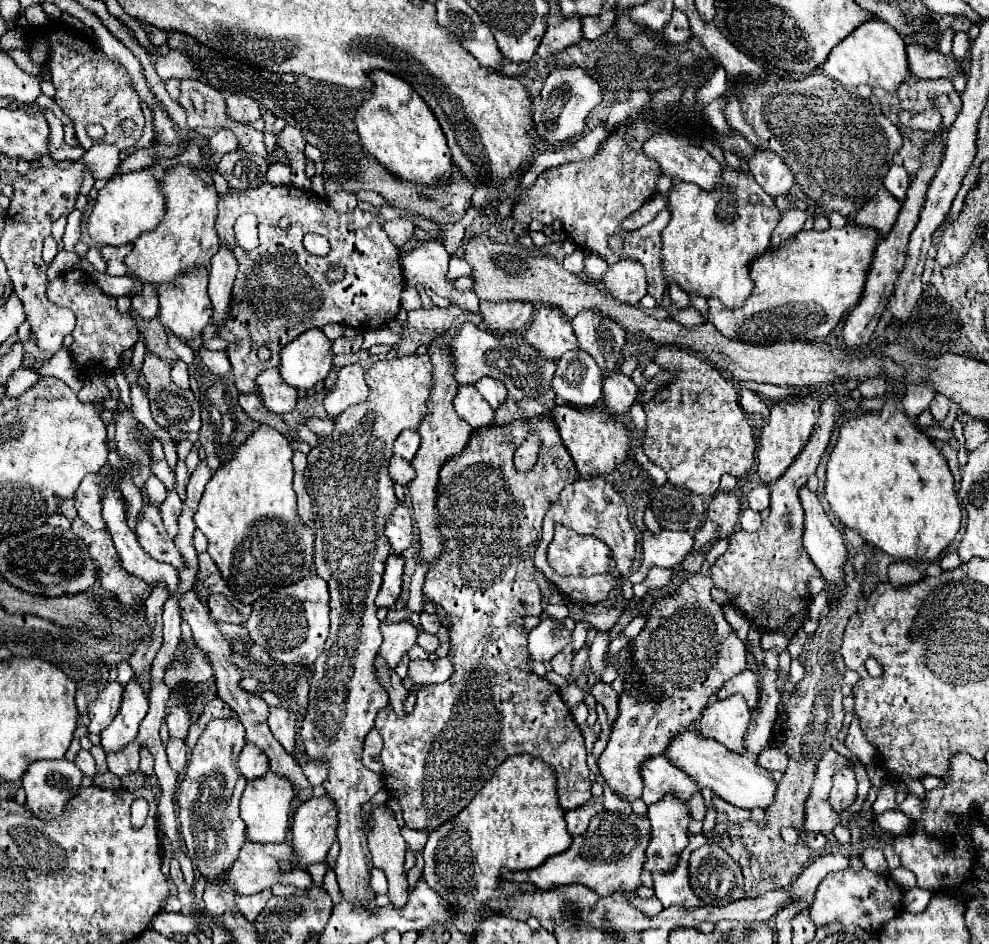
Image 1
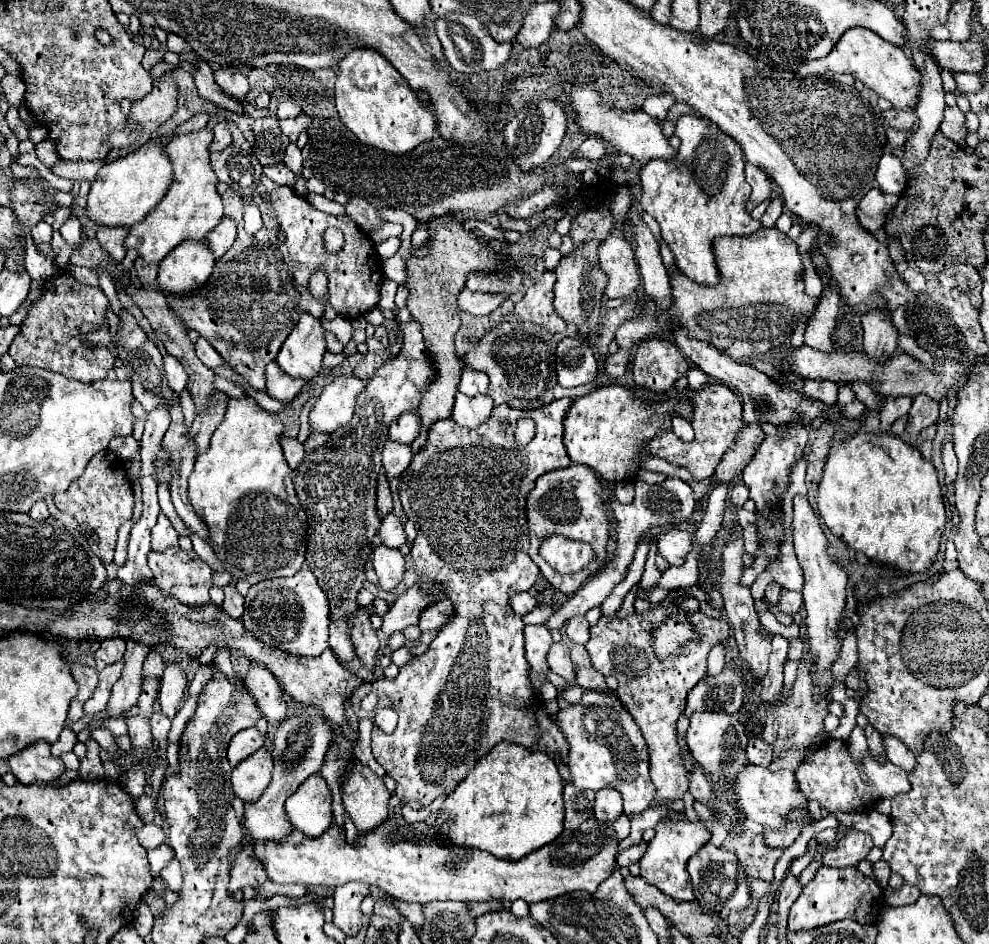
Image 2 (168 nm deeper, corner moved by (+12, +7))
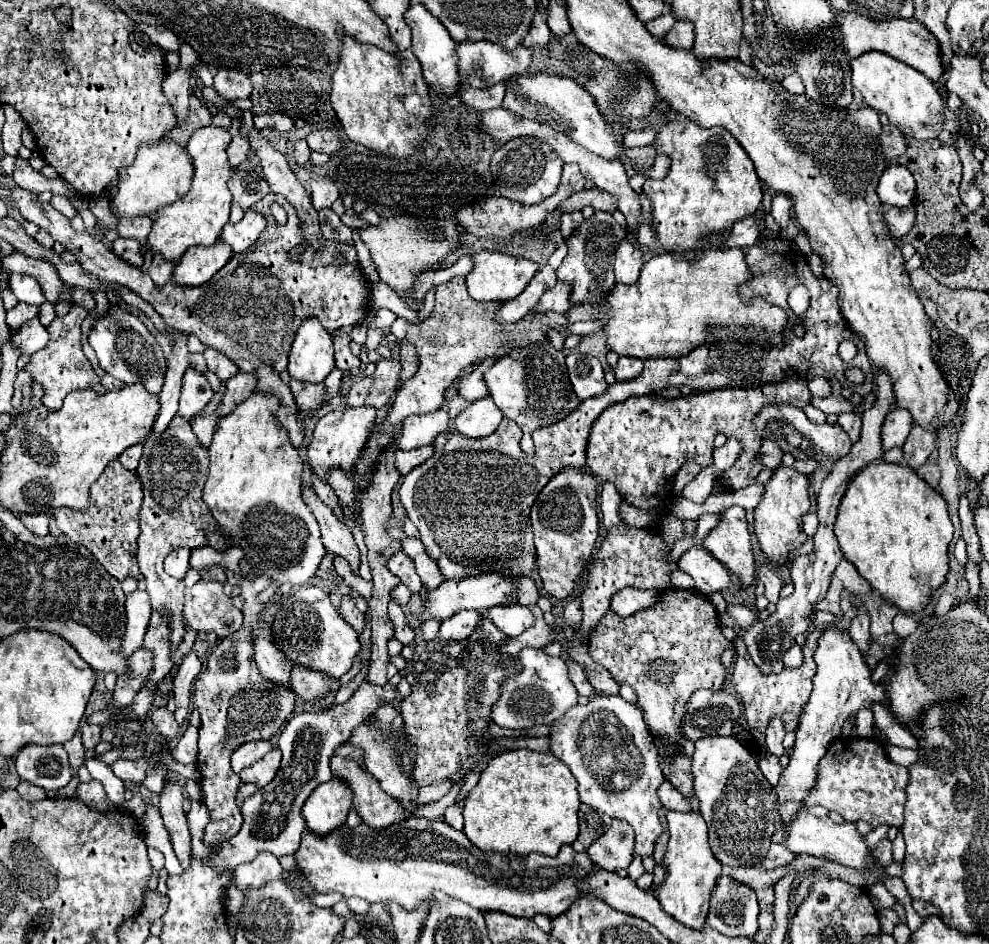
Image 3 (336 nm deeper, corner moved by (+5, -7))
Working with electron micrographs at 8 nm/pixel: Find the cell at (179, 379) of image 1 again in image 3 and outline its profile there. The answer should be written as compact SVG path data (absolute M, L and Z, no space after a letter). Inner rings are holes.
M188 368L184 374L178 416L192 420L196 414L200 414L208 406L212 396L214 396L214 392L208 386L206 378L200 372L196 372L194 368Z

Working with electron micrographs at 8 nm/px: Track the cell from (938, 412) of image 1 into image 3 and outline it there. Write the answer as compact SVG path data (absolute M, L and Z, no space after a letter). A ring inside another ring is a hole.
M914 424L906 442L904 442L902 452L904 452L908 466L912 470L918 470L928 460L928 456L932 454L934 448L936 448L936 432L924 430Z

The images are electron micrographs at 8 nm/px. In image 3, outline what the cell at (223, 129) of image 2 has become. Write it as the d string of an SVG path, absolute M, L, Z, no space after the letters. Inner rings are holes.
M236 134L228 146L228 158L230 158L230 164L232 168L238 168L242 162L248 160L248 154L250 154L250 140L246 136L240 136Z

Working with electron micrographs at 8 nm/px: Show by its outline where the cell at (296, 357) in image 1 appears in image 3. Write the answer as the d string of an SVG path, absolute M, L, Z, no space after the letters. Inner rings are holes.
M308 316L298 328L288 354L288 372L302 382L324 382L334 368L332 336L318 318Z

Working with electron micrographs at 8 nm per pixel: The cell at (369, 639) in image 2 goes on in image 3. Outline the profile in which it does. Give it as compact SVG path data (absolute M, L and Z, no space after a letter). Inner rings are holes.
M344 596L342 598L342 602L340 602L340 608L338 608L338 612L340 612L340 616L360 634L362 632L362 628L364 628L364 614L356 608L356 604L354 604L354 598L350 598L350 596Z

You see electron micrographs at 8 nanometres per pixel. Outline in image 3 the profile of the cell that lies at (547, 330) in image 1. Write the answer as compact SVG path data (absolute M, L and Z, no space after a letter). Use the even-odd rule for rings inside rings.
M556 282L556 286L542 296L538 306L534 308L534 314L544 314L548 310L564 314L568 308L570 308L570 286L566 286L566 282Z

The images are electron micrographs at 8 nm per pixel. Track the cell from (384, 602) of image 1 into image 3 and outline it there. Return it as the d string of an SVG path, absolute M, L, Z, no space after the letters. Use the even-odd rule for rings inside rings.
M398 550L394 556L388 558L388 570L390 570L392 574L396 574L396 576L402 580L402 584L408 586L408 590L410 590L412 594L418 594L418 592L420 592L422 582L420 582L420 578L418 578L416 570L414 570L414 562L412 562L402 550Z

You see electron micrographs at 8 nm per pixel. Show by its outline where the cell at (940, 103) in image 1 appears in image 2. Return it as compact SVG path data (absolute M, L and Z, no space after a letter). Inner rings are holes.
M947 92L945 94L945 102L947 102L947 106L945 106L945 118L943 118L939 130L941 130L943 136L947 136L949 140L953 140L955 144L959 144L963 148L965 146L965 136L967 136L965 116L963 116L963 112L959 110L959 106L955 102L955 94Z

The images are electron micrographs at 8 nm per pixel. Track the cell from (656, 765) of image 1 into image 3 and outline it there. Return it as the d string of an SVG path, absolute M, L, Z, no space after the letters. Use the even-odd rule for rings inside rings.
M620 694L616 696L598 696L590 700L586 706L572 706L558 722L552 722L550 726L550 750L568 764L572 770L574 778L578 780L578 792L580 800L610 818L626 820L634 832L636 832L636 844L634 852L640 856L652 856L654 846L658 836L664 832L660 820L658 820L658 810L660 810L660 800L658 800L658 786L664 782L664 774L660 770L658 762L658 752L654 748L650 730L646 730L646 722L642 718L642 710L638 710L636 704L626 702Z

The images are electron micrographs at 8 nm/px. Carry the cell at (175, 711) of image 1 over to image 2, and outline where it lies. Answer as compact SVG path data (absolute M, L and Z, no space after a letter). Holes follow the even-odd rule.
M169 662L165 666L165 674L161 678L161 690L159 690L159 704L161 712L169 718L173 718L179 710L179 702L183 698L183 688L185 688L185 672L177 662Z

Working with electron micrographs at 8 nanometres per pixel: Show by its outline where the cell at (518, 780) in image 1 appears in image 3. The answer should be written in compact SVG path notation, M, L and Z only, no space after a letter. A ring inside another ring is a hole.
M522 748L522 750L512 750L512 752L502 752L498 754L488 766L486 770L482 772L478 784L470 790L468 798L466 798L466 806L464 806L464 834L468 836L470 842L474 842L478 848L482 850L496 850L496 852L516 852L520 856L526 856L530 852L538 852L538 854L546 854L546 856L556 856L560 846L566 842L566 844L572 844L578 836L578 808L580 808L580 798L578 798L578 782L576 778L570 774L570 768L560 760L556 758L554 754L550 752L534 752L534 750L528 750L528 748Z

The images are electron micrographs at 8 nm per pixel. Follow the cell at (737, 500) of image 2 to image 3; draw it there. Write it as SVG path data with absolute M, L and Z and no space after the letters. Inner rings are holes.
M728 508L720 524L702 540L702 546L738 576L742 590L752 586L756 576L756 562L750 548L750 532L744 508Z

